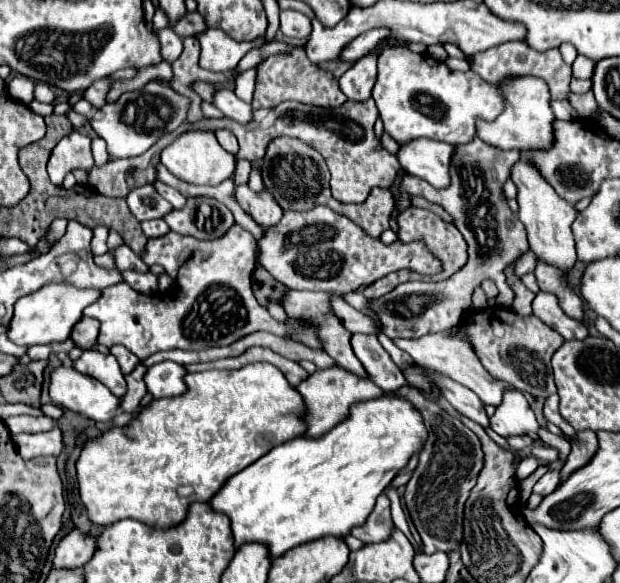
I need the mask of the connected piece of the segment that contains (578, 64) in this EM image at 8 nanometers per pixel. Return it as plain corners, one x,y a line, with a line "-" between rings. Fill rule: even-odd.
577,55
577,59
573,61
573,77
589,79
593,75
593,67
595,67
595,63
591,59
585,59
583,55

